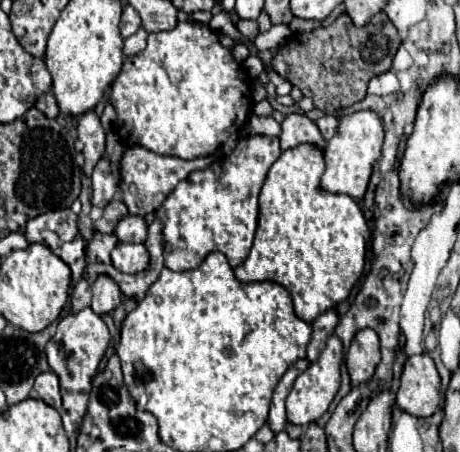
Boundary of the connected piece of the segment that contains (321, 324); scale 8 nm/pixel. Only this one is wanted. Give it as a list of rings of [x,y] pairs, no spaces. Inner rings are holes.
[[[334,308],[328,310],[328,312],[324,312],[322,316],[318,316],[312,322],[312,340],[308,344],[308,356],[306,356],[310,362],[318,360],[318,356],[320,356],[326,340],[334,334],[336,324],[338,324],[338,314],[336,314]]]

